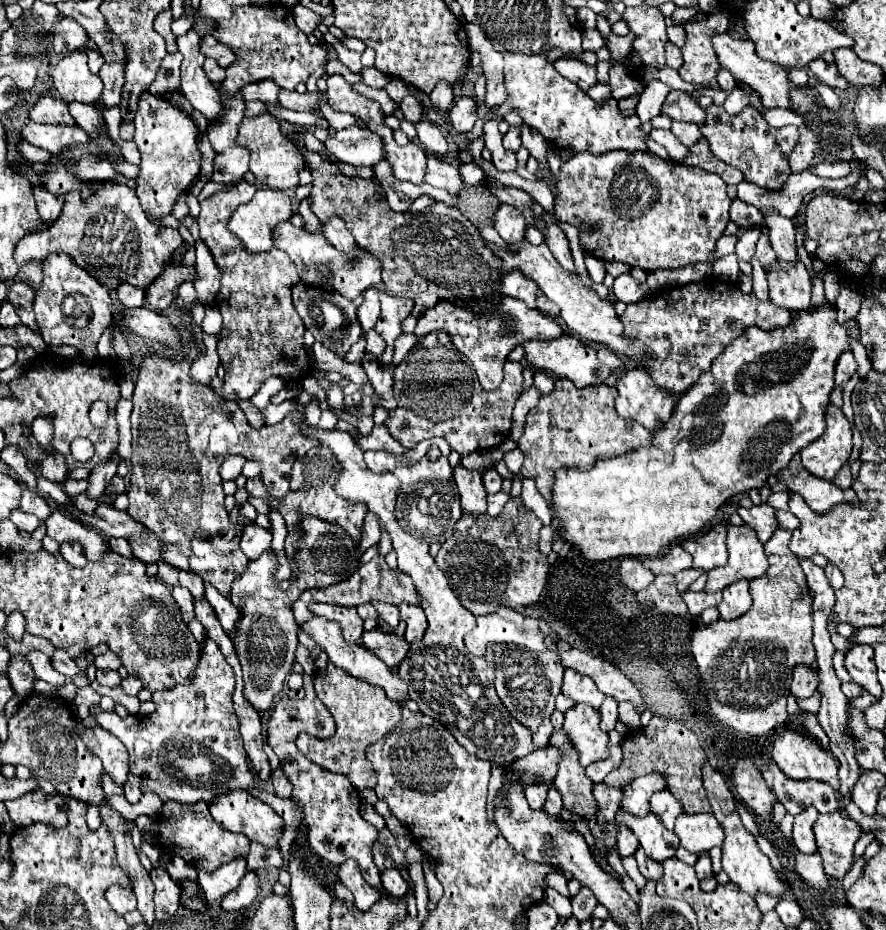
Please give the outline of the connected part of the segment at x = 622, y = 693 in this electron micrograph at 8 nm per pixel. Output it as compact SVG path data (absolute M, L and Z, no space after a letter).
M580 649L562 651L560 657L562 657L564 667L572 667L578 673L588 675L606 697L612 697L618 703L630 701L634 705L636 713L640 713L640 715L648 709L638 687L618 667L604 661L602 657L588 655L586 651L580 651Z

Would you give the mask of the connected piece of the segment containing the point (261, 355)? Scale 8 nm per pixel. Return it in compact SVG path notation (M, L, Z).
M238 183L232 191L220 191L204 199L202 211L198 215L200 237L212 251L218 267L222 269L222 287L216 295L220 305L224 325L218 341L218 355L226 367L224 385L220 395L228 401L250 399L262 385L264 379L280 375L286 379L300 379L312 369L308 349L304 345L302 333L304 323L292 305L292 287L300 281L296 267L280 249L268 249L262 253L248 253L242 249L240 241L228 233L228 217L234 207L248 203L256 193L256 185Z

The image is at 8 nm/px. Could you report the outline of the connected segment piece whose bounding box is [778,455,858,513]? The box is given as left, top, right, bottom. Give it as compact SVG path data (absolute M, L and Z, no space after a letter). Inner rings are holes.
M800 455L792 457L788 469L778 473L778 481L784 483L790 493L802 495L816 513L824 513L838 503L858 503L852 489L840 489L830 481L820 481L818 477L812 477L812 473L808 473L800 463Z

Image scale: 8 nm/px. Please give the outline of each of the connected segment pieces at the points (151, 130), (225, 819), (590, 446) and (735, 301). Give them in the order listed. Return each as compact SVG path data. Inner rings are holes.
M144 91L138 99L138 111L134 117L134 143L140 151L140 175L136 177L136 193L148 219L162 227L162 219L172 215L178 197L190 187L200 173L200 149L198 127L188 113L170 105L164 97Z
M228 793L216 797L210 805L212 817L218 825L232 833L244 833L250 841L258 841L264 847L276 847L284 833L284 819L264 801L250 793Z
M557 379L555 381L554 391L550 395L542 395L538 405L534 409L530 409L528 417L526 417L526 425L524 425L524 435L518 441L518 449L524 455L524 463L520 469L522 477L532 477L536 481L536 487L540 491L540 495L546 499L546 503L552 503L552 485L554 485L554 475L560 467L576 467L578 471L586 471L592 469L592 465L600 459L600 457L614 457L614 455L624 455L628 451L640 449L640 447L650 447L652 445L652 433L648 433L642 425L636 425L634 421L624 421L622 417L612 417L612 397L610 397L610 413L608 413L608 405L606 405L606 395L602 393L600 387L600 395L598 395L598 407L596 407L596 393L592 395L592 389L596 389L594 385L584 387L584 389L576 389L572 381L563 381Z
M712 275L700 283L660 291L654 299L630 303L620 315L620 321L624 323L624 337L628 341L640 341L652 353L650 361L646 361L652 381L684 393L710 369L730 341L744 335L748 327L774 331L790 325L790 313L774 303L760 303L754 295L742 295L736 283Z

